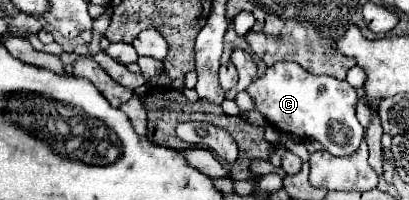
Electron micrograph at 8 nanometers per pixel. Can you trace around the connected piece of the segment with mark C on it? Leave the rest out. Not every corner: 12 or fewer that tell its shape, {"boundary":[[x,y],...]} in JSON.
{"boundary":[[281,61],[247,93],[275,129],[357,151],[347,81]]}

